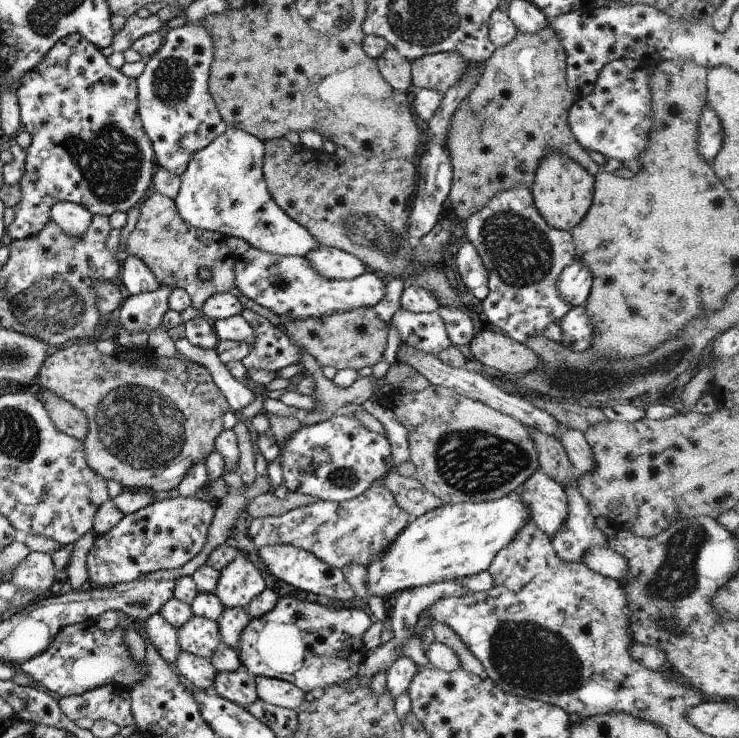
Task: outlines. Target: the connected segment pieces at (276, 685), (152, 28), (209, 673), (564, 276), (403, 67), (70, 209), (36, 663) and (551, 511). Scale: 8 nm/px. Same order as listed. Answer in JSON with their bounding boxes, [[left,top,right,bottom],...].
[[253,677,304,711],[110,14,164,52],[174,650,217,694],[556,260,591,307],[374,46,412,93],[50,202,91,238],[16,617,144,699],[514,468,567,538]]

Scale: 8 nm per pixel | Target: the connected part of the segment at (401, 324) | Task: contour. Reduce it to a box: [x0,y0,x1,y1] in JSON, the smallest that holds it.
[388,309,452,356]

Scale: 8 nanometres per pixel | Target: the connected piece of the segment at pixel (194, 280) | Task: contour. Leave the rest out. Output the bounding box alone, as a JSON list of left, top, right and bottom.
[121,192,285,333]

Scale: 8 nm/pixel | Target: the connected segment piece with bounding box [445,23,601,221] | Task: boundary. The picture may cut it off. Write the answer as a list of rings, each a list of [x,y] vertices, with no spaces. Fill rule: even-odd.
[[[549,23],[545,24],[541,30],[533,32],[533,34],[521,34],[516,32],[515,36],[505,44],[505,46],[499,46],[494,48],[491,56],[484,61],[484,68],[477,80],[476,84],[470,90],[470,94],[467,94],[463,100],[457,106],[457,110],[454,110],[454,115],[450,118],[450,131],[448,132],[448,140],[445,143],[449,152],[450,163],[452,164],[452,186],[450,187],[448,198],[451,202],[451,209],[455,213],[455,216],[461,221],[469,218],[471,214],[475,214],[478,210],[481,210],[482,206],[485,206],[486,202],[489,202],[490,198],[493,198],[495,194],[505,192],[509,188],[514,186],[528,186],[530,187],[533,182],[534,172],[539,166],[539,161],[543,156],[547,156],[547,153],[559,152],[567,158],[573,160],[577,164],[581,165],[581,168],[594,176],[597,172],[601,171],[601,168],[595,163],[589,156],[585,149],[575,140],[575,137],[571,134],[567,124],[567,109],[572,103],[573,98],[568,90],[565,80],[565,54],[561,48],[561,42],[557,38],[557,34],[553,34],[553,30],[549,28]]]

